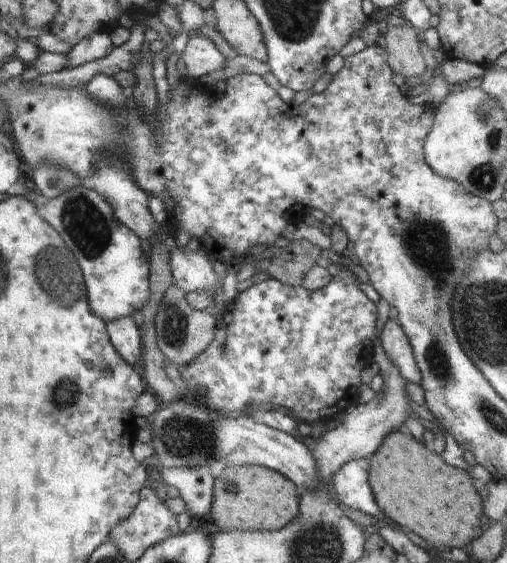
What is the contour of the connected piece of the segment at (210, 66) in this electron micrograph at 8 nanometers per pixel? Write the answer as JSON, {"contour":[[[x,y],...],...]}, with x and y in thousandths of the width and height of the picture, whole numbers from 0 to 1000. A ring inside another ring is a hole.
{"contour":[[[393,53],[371,62],[369,82],[359,94],[373,133],[391,139],[414,130],[442,126],[448,103],[428,80]]]}

